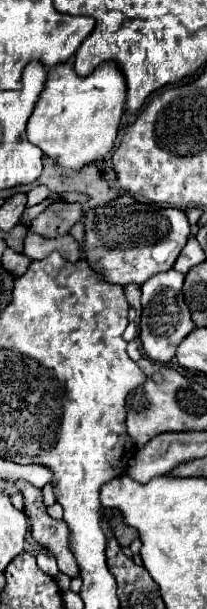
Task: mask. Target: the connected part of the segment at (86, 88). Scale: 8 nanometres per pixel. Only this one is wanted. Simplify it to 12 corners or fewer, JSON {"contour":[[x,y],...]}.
{"contour":[[52,66],[28,140],[78,172],[112,150],[126,78]]}

